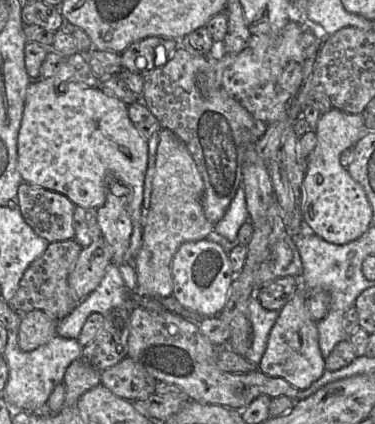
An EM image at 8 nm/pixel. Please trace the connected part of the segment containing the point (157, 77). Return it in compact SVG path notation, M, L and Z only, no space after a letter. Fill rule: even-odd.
M217 44L206 54L193 54L179 45L165 65L143 75L144 86L141 95L141 101L157 118L161 128L171 130L186 144L202 176L203 211L207 220L213 225L224 217L237 190L242 185L244 154L248 146L256 144L266 131L266 125L254 119L248 110L222 87L223 70L223 53L217 48Z

